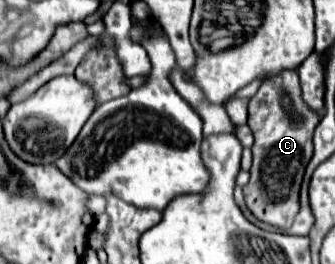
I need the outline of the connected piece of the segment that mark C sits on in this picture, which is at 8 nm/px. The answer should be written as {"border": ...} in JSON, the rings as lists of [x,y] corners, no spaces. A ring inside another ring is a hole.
{"border":[[[281,71],[279,75],[273,75],[265,79],[255,93],[255,97],[249,101],[249,123],[251,131],[255,135],[253,143],[253,167],[251,167],[251,179],[243,187],[245,203],[251,209],[251,213],[269,225],[275,225],[279,229],[287,229],[293,223],[293,217],[299,209],[299,187],[305,173],[305,167],[313,155],[313,129],[319,123],[317,113],[309,113],[305,105],[301,105],[299,97],[299,77],[297,71]],[[287,95],[291,99],[293,111],[303,117],[301,121],[291,121],[287,109],[281,105],[281,97]],[[255,171],[259,173],[259,179],[263,181],[265,189],[261,185],[255,185]]]}

